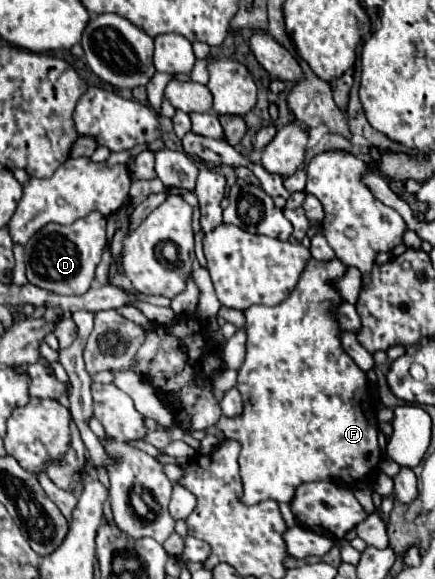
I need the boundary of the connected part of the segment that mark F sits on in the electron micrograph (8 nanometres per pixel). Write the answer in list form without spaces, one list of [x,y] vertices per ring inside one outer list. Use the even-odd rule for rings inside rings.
[[[309,259],[301,281],[293,295],[275,307],[253,305],[245,311],[247,317],[247,355],[239,369],[237,389],[243,395],[243,413],[235,419],[221,417],[217,429],[241,443],[239,467],[243,479],[243,497],[247,505],[255,505],[265,499],[289,503],[295,489],[307,481],[333,481],[353,487],[365,481],[367,471],[375,471],[381,461],[377,443],[375,403],[369,391],[365,373],[345,355],[341,347],[341,327],[337,321],[337,307],[343,297],[335,283],[347,273],[347,265],[339,259],[317,261]]]

